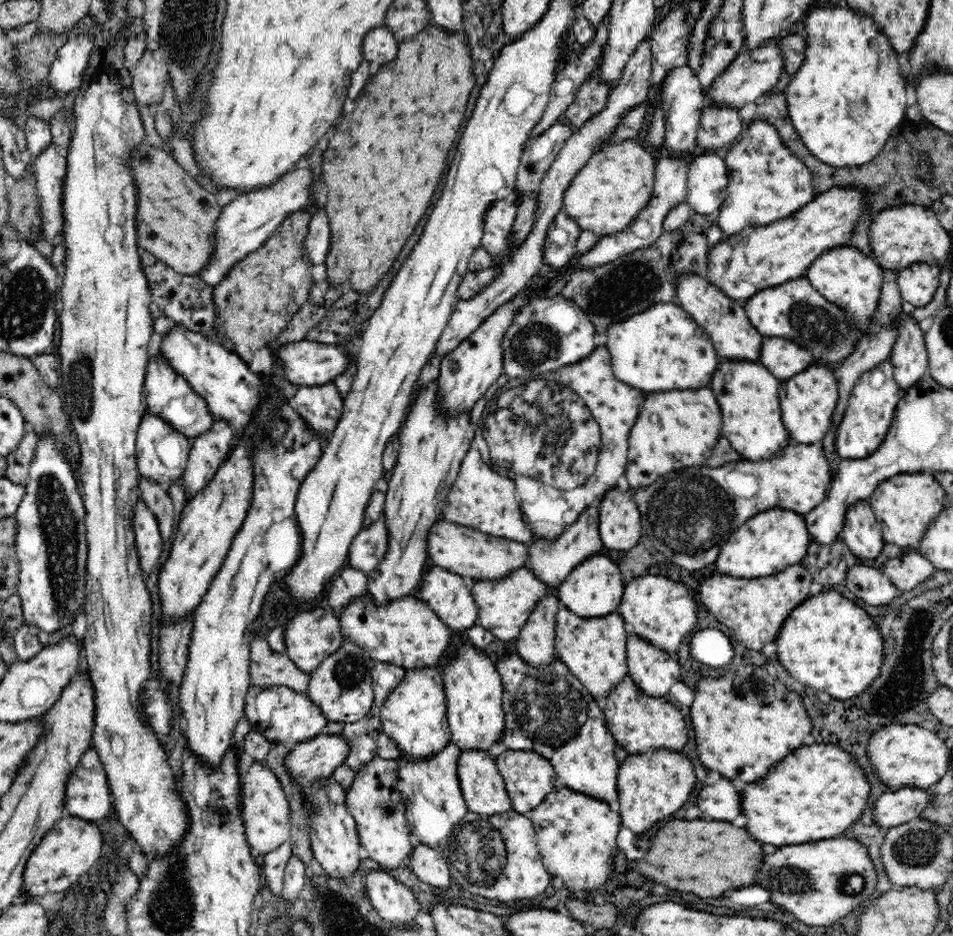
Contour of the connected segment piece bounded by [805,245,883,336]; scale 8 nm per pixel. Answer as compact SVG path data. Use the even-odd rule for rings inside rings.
M838 246L818 256L805 276L818 293L845 312L849 326L859 330L860 336L868 334L883 288L883 268L874 259L854 246Z

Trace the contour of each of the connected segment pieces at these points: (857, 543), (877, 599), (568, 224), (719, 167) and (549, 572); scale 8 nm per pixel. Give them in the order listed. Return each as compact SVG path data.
M868 500L848 508L840 539L858 558L875 559L882 552L885 540Z
M864 564L848 568L844 584L854 596L862 598L870 606L890 604L890 600L900 596L900 590L881 569Z
M564 208L556 214L545 236L543 260L548 266L555 268L568 264L578 250L576 242L582 230L574 222Z
M707 152L690 159L685 202L693 212L714 216L726 198L729 172L724 158Z
M600 500L594 502L586 510L583 510L578 518L557 539L536 539L528 543L529 562L528 568L550 589L556 590L563 580L588 556L604 552L602 539L599 535L599 512Z

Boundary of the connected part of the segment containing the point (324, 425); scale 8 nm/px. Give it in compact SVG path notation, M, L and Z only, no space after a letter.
M333 381L318 386L298 386L291 403L307 427L327 441L342 416L343 400Z

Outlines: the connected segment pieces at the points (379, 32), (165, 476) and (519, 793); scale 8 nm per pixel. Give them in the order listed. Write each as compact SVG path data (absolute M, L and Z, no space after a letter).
M386 26L373 28L364 36L363 57L376 67L394 60L397 56L399 41Z
M149 410L144 412L137 433L137 469L141 476L154 482L169 485L183 475L188 462L190 444L188 438L161 416L154 416Z
M506 749L496 758L499 774L502 775L508 796L512 801L514 812L528 814L534 810L550 792L563 784L558 780L552 764L547 758L534 751L519 751Z

